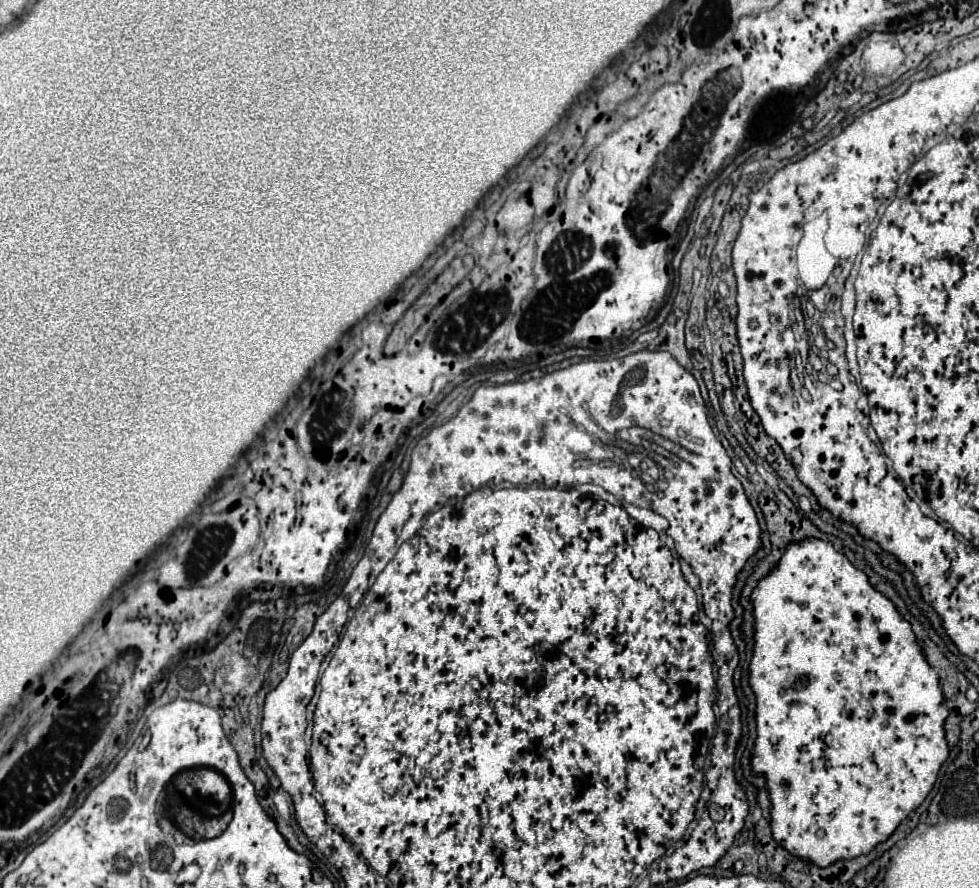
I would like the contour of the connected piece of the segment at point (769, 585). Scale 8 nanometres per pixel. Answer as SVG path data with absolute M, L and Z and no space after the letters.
M805 539L801 543L791 543L787 549L785 549L785 555L781 557L779 565L765 577L759 581L757 589L753 591L751 595L751 601L753 601L753 615L755 615L755 653L753 653L753 659L751 659L751 677L749 677L749 683L753 687L753 693L757 695L757 713L755 713L755 719L757 719L757 741L755 741L755 751L753 751L753 759L751 759L751 765L753 765L753 771L755 773L765 773L767 777L767 787L769 787L769 797L771 797L771 827L773 827L773 837L775 841L779 843L785 843L785 849L789 849L789 853L797 853L797 857L805 857L805 859L811 859L815 865L831 865L833 861L839 861L839 859L853 859L853 857L859 857L859 855L865 855L869 853L877 843L885 841L895 829L897 825L911 813L915 811L927 797L927 793L933 789L933 783L937 779L937 771L939 767L943 765L943 761L949 757L949 747L947 747L947 741L945 741L945 729L943 729L943 723L945 723L945 717L949 715L949 711L941 705L943 703L943 693L941 693L941 687L939 687L939 679L937 679L937 673L933 671L933 667L927 663L923 651L921 651L921 645L917 641L917 637L913 635L911 631L911 625L907 621L903 621L903 617L895 611L895 605L885 597L881 595L877 589L873 589L869 585L869 579L863 571L855 569L843 555L839 555L833 545L829 541L819 541L819 539Z

